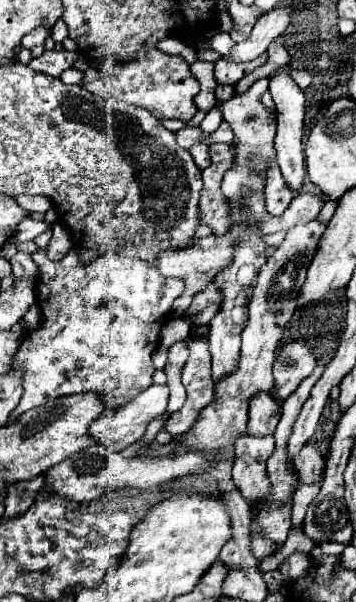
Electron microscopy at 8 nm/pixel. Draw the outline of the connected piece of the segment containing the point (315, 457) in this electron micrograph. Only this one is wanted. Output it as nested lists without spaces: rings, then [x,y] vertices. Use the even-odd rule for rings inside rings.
[[[307,443],[293,457],[293,463],[295,463],[297,471],[299,471],[299,481],[301,483],[313,483],[313,481],[319,481],[323,465],[325,465],[325,459],[323,459],[323,455],[313,445]]]

